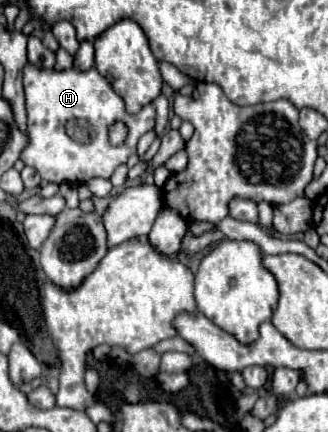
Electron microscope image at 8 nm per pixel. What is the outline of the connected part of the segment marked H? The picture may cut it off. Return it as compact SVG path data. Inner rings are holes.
M27 63L23 83L31 143L21 153L21 161L37 169L45 181L83 185L95 177L109 179L113 171L127 163L127 159L137 151L139 137L155 127L153 103L145 105L135 115L127 113L121 97L113 91L113 87L109 87L109 81L101 77L95 67L83 73L77 69L37 69ZM117 121L127 127L127 139L123 145L109 143L109 127Z

